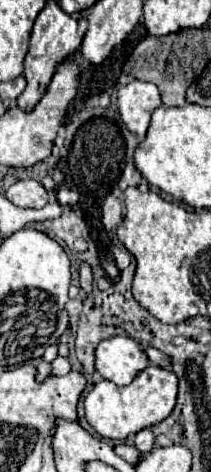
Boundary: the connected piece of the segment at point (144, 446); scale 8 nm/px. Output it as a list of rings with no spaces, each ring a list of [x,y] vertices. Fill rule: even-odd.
[[[143,429],[133,437],[133,445],[141,451],[141,453],[149,453],[153,449],[153,431],[151,429]]]

